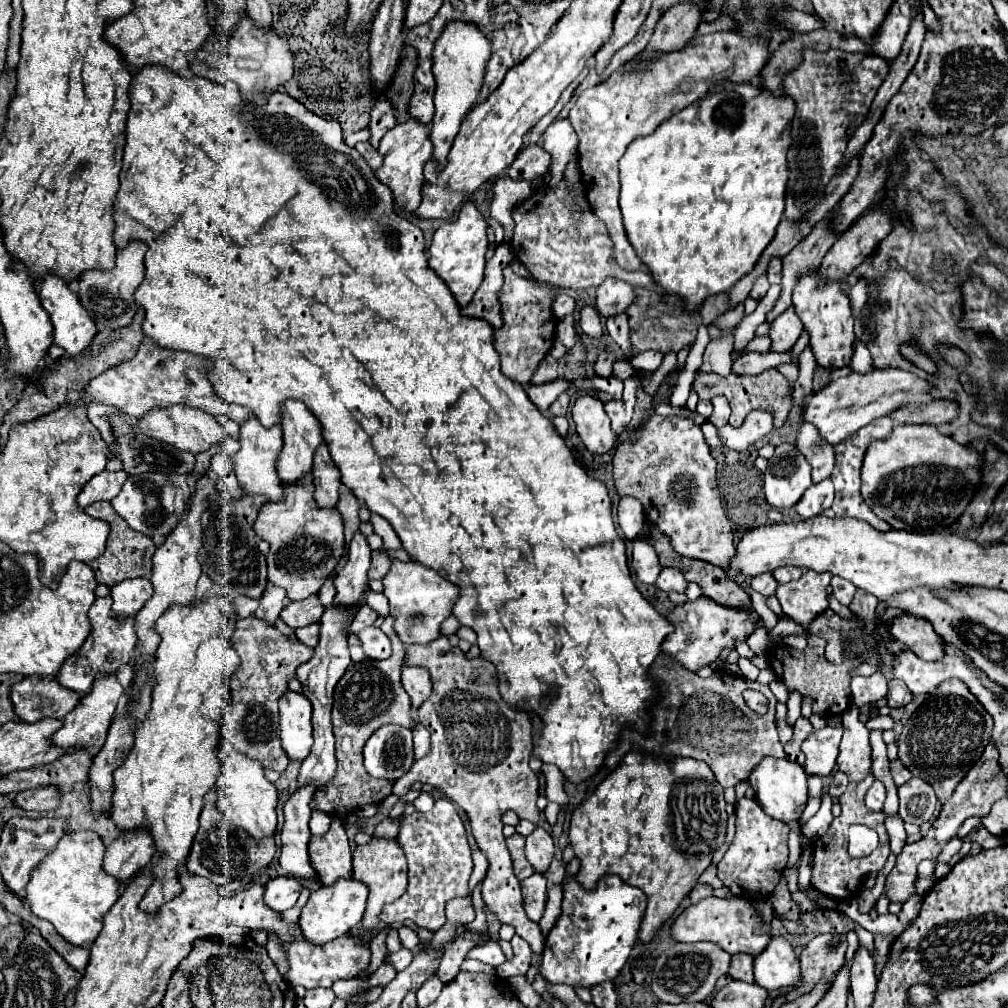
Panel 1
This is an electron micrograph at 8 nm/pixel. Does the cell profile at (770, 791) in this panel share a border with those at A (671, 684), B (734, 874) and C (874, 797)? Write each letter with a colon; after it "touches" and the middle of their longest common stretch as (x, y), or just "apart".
A: touches (760, 761)
B: touches (767, 813)
C: apart

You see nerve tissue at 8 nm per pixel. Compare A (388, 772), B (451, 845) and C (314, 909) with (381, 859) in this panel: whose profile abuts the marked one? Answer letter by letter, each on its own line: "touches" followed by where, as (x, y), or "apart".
A: apart
B: touches (407, 879)
C: touches (367, 896)

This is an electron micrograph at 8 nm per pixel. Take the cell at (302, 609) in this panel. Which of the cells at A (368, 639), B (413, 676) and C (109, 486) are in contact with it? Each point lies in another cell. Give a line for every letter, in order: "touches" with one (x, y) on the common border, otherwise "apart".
A: apart
B: apart
C: apart

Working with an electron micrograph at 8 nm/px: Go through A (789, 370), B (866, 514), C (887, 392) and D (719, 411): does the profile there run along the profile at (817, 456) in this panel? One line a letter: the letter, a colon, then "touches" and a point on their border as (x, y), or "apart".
A: apart
B: touches (834, 462)
C: touches (819, 433)
D: apart

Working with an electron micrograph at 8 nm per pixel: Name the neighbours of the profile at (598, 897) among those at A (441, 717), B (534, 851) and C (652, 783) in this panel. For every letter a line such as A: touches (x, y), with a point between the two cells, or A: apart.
A: touches (543, 947)
B: apart
C: touches (625, 883)

